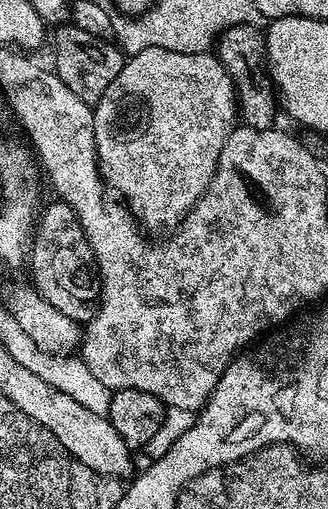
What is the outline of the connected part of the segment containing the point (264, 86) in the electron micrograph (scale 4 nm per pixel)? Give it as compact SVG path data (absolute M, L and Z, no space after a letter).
M257 24L231 26L217 37L215 55L237 87L240 123L246 128L255 130L267 130L274 127L273 119L276 118L277 112L279 116L279 100L275 95L273 82L269 79L265 63L264 31Z

